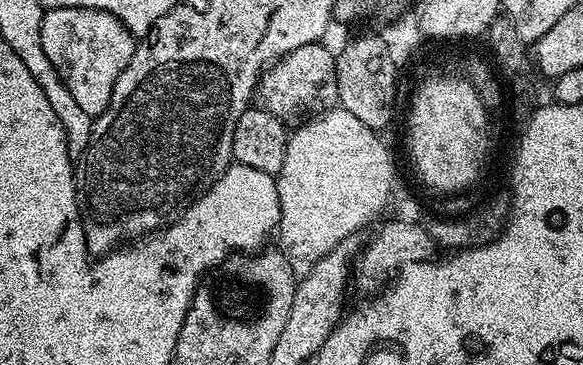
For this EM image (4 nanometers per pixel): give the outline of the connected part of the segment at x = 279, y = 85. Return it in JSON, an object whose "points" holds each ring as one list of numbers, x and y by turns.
{"points":[[307,43,273,62,262,73,255,90,260,108,286,123,304,123,329,112,338,104,336,61,334,50,329,50,325,43]]}

